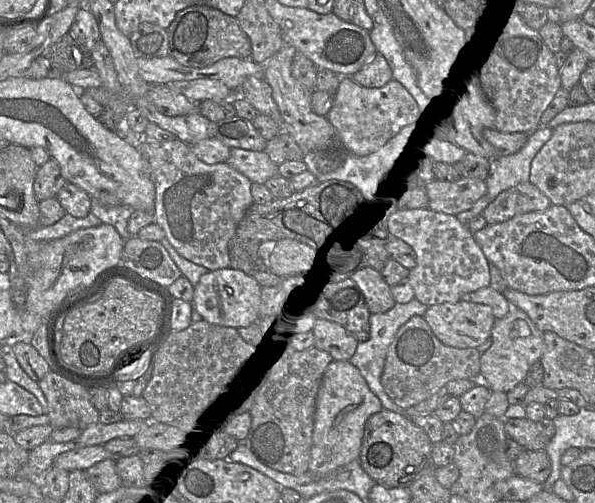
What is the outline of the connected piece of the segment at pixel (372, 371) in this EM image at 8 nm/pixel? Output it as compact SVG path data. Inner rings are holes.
M413 298L408 303L396 303L391 309L384 313L370 315L370 337L367 341L359 342L354 355L349 360L352 365L356 366L362 377L366 380L371 391L379 398L384 409L393 412L403 412L386 394L382 383L381 376L383 373L385 359L389 346L398 332L399 328L413 316L424 316L428 306L422 304Z

